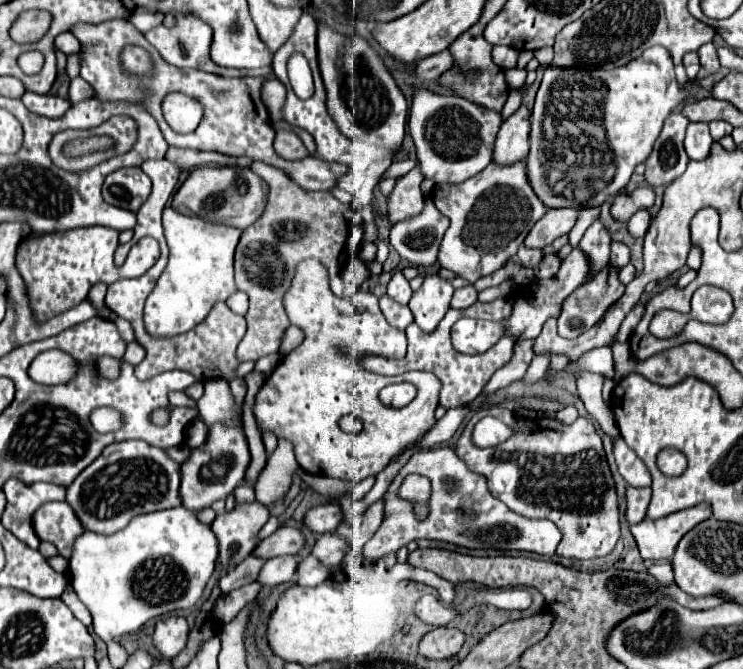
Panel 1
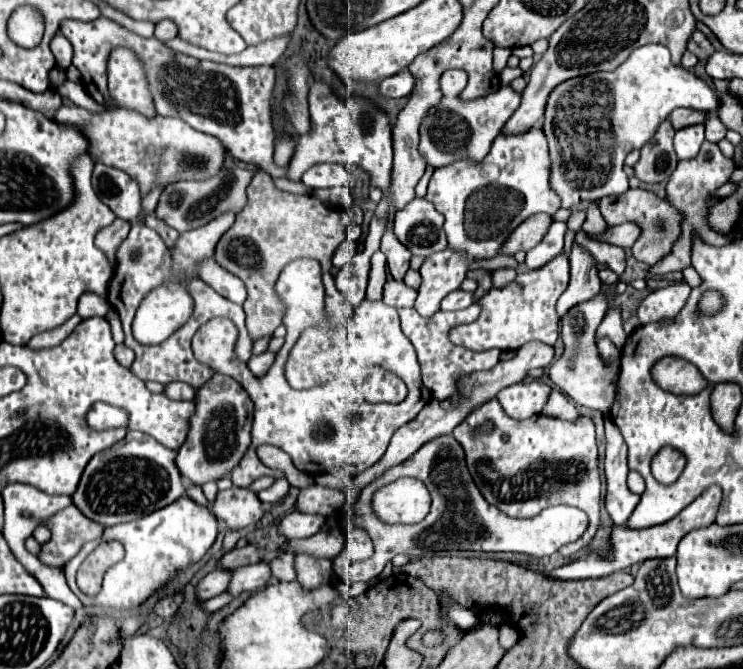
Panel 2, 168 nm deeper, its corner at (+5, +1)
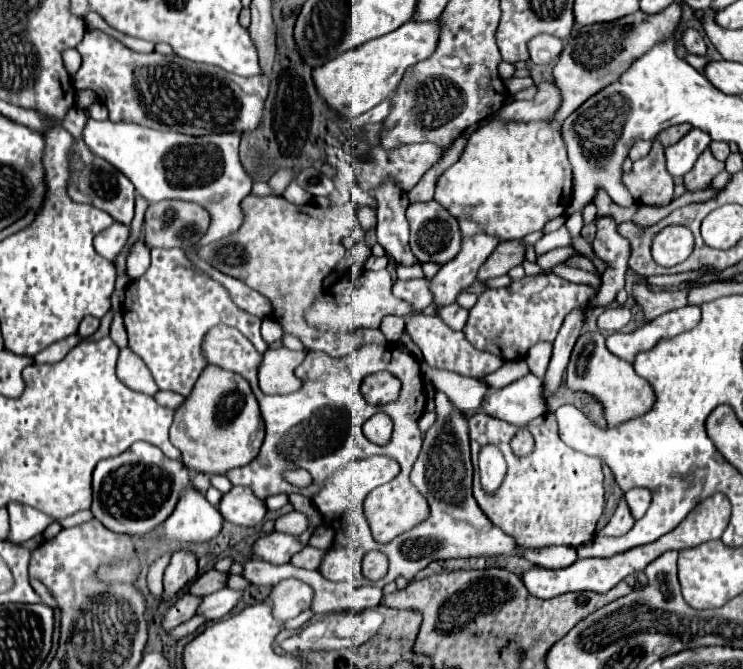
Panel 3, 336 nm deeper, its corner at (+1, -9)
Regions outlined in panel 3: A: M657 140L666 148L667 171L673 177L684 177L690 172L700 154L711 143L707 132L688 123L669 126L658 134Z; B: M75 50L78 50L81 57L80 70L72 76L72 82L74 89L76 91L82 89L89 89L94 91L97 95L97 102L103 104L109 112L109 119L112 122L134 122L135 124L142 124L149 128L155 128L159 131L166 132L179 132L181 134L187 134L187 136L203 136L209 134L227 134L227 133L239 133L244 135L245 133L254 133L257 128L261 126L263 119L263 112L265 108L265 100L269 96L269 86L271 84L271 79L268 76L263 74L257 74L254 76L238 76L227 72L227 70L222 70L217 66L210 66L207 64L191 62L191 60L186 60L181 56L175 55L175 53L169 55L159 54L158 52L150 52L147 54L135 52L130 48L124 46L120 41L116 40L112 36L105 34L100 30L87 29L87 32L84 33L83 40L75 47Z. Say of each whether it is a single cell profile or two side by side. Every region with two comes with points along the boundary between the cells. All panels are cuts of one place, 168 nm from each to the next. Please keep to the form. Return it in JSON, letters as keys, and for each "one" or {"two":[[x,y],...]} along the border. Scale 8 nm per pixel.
{"A":{"two":[[692,126],[678,141],[666,148]]},"B":"one"}

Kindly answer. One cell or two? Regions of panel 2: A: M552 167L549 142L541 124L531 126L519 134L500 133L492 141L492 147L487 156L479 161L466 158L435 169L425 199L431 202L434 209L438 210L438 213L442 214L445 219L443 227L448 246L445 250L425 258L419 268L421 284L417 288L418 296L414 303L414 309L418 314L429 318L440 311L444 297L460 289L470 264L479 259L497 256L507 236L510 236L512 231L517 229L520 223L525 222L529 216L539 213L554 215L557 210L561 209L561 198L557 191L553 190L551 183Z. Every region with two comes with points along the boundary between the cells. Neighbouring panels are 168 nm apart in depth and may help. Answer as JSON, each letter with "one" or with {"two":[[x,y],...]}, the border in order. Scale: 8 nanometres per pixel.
{"A":{"two":[[446,247],[467,252],[477,259]]}}

